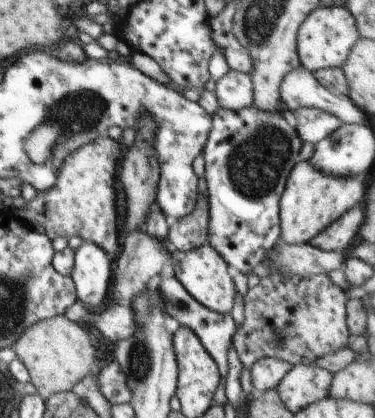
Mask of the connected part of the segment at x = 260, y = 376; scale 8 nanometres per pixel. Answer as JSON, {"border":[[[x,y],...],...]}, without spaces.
{"border":[[[266,357],[254,361],[250,367],[252,384],[256,394],[276,389],[281,380],[293,369],[289,362]]]}

